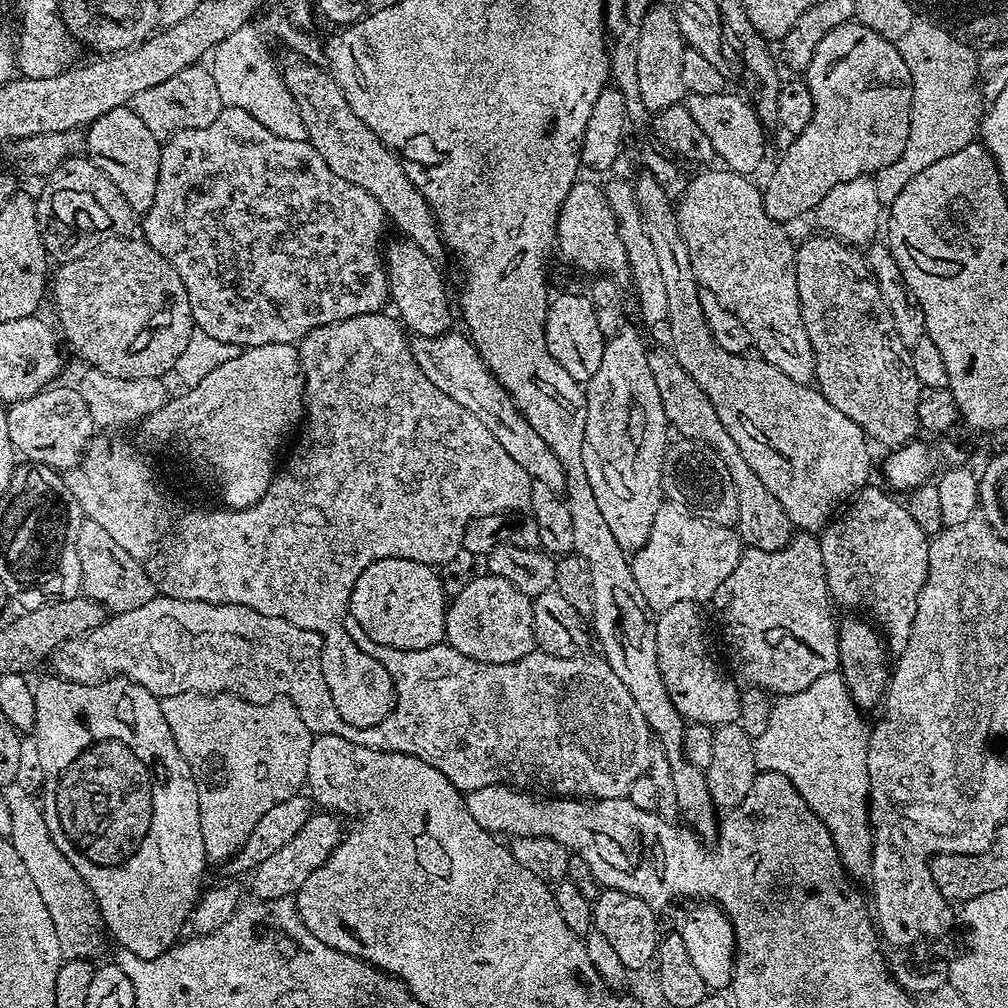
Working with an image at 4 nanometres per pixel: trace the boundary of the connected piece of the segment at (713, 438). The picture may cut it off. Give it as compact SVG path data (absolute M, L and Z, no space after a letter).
M667 347L652 348L648 354L650 371L654 374L654 383L658 386L658 398L664 407L664 413L669 425L673 429L680 431L679 435L686 440L699 440L701 444L710 446L718 458L722 458L722 466L730 473L730 482L734 482L734 491L738 494L738 522L736 528L742 537L743 543L750 548L758 550L770 550L777 552L788 547L792 543L794 535L794 525L782 502L766 490L766 482L754 474L750 462L738 450L738 442L730 438L730 430L722 426L722 418L718 418L718 410L710 402L708 395L678 366L676 355Z

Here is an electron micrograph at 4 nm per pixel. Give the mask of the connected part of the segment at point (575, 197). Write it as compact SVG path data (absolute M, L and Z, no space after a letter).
M580 178L572 185L556 218L556 244L558 252L560 248L561 254L574 267L609 277L621 286L629 283L626 250L622 246L622 238L618 238L618 226L610 210L610 202L606 202L604 189L599 183L596 185L592 180Z

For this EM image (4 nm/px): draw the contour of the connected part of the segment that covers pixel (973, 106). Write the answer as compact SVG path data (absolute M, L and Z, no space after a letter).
M920 18L910 26L910 30L906 30L906 34L902 34L898 47L912 79L912 117L902 154L874 176L878 198L884 206L890 206L894 198L902 194L902 186L906 186L914 174L922 174L926 166L934 166L934 162L950 158L950 154L973 143L982 119L978 76L976 80L978 56L971 52L972 48L965 41L942 26Z

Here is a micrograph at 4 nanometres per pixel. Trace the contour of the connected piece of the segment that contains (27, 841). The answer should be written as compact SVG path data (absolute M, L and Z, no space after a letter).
M17 782L6 786L2 795L6 798L6 806L10 806L12 835L10 842L14 850L18 850L18 858L26 866L30 878L34 878L34 886L38 886L38 894L42 894L42 902L46 902L46 910L50 910L50 918L54 921L54 930L58 930L58 942L61 953L68 958L84 958L96 948L102 936L100 908L92 897L86 882L70 866L66 854L54 846L54 838L50 838L50 826L46 826L44 809L41 801L36 800Z

